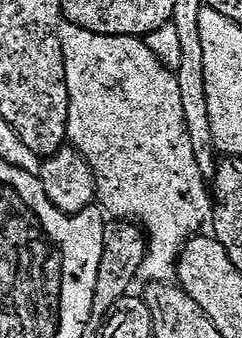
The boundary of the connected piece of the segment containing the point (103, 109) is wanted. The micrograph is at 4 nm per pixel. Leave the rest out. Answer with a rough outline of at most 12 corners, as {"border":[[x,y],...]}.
{"border":[[59,27],[70,147],[176,279],[213,216],[174,71]]}

